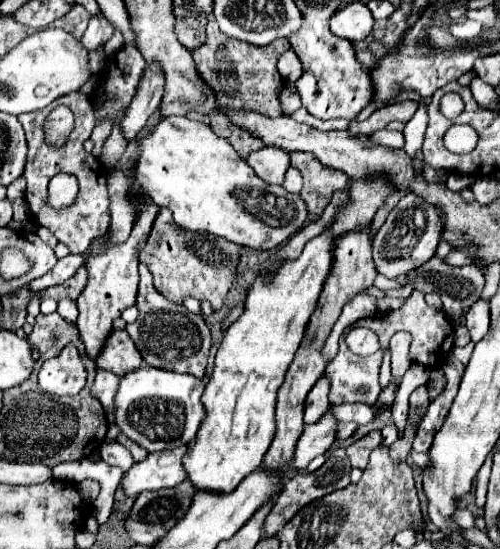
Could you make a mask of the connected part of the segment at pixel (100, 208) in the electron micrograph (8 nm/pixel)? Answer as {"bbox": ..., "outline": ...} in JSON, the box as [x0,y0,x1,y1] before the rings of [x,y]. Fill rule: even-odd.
{"bbox":[18,93,110,253],"outline":[[[72,93],[72,95],[64,95],[58,101],[54,101],[52,105],[44,107],[40,111],[22,113],[18,117],[24,131],[26,131],[26,141],[28,141],[28,161],[26,161],[26,169],[24,169],[24,179],[26,179],[24,199],[26,199],[28,207],[30,207],[30,217],[32,217],[32,221],[36,225],[48,227],[58,237],[60,243],[70,247],[72,253],[82,253],[82,251],[88,251],[94,237],[106,233],[108,223],[110,223],[110,201],[107,191],[106,169],[104,169],[104,165],[98,163],[96,157],[92,157],[92,155],[88,155],[84,151],[84,141],[90,139],[92,127],[96,125],[94,107],[92,107],[90,99],[84,93]],[[58,101],[60,101],[60,105],[66,105],[66,107],[70,107],[74,111],[76,127],[70,133],[68,143],[62,149],[52,149],[52,147],[48,147],[44,143],[42,121],[58,105]],[[54,173],[72,173],[72,175],[78,177],[78,199],[70,207],[66,207],[62,211],[54,211],[54,207],[50,207],[46,203],[46,199],[48,199],[48,181],[54,177]]]}

